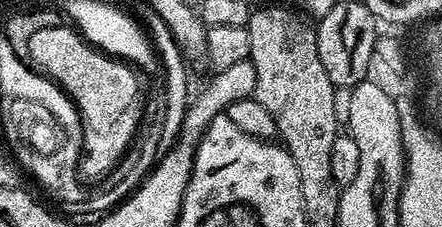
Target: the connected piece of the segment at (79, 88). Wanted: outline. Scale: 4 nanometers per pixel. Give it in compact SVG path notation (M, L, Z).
M53 25L50 28L41 29L38 33L32 33L29 44L31 64L42 75L57 83L71 102L78 108L79 117L82 120L82 156L78 161L77 176L83 184L101 184L109 176L111 169L122 159L122 152L130 148L134 140L136 125L140 121L140 91L138 95L138 79L133 66L127 65L123 60L111 57L103 53L99 48L89 44L73 26L59 27Z

